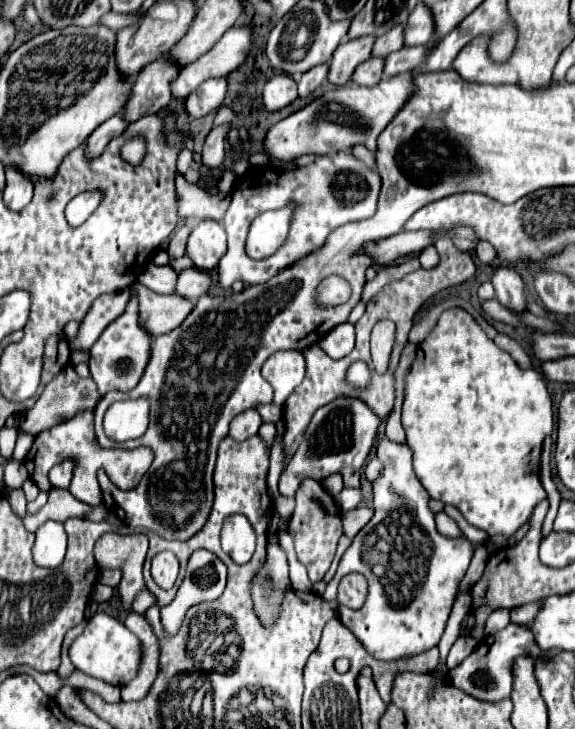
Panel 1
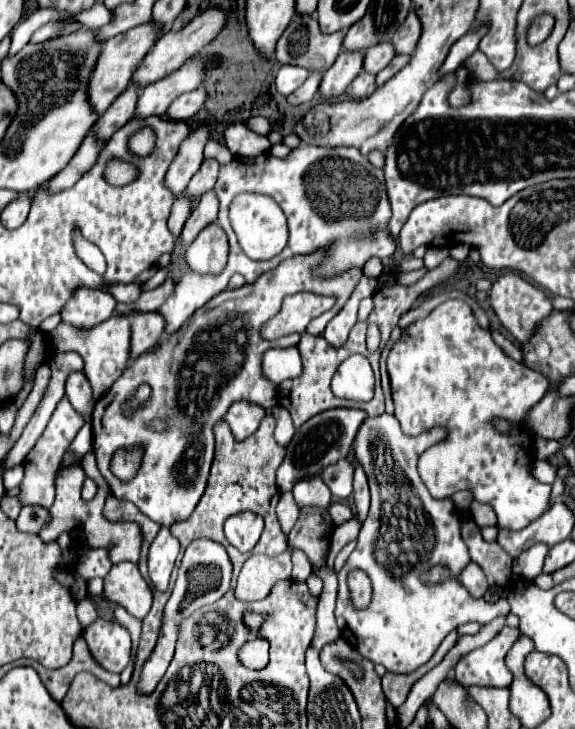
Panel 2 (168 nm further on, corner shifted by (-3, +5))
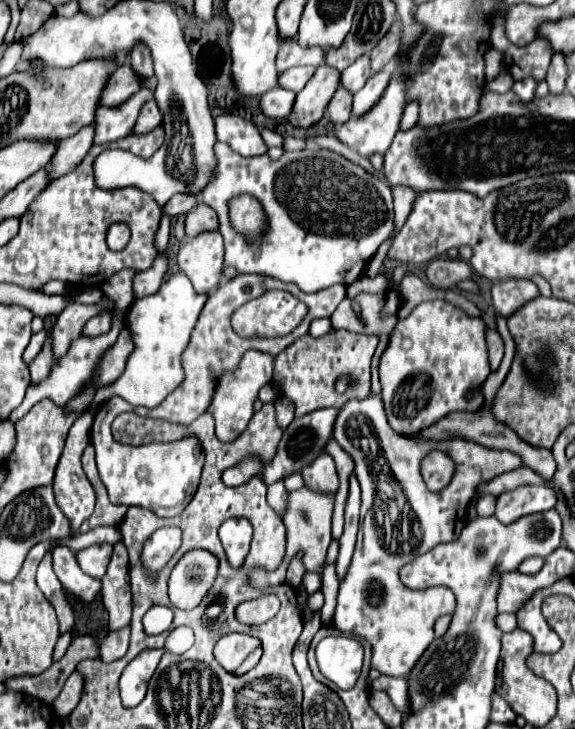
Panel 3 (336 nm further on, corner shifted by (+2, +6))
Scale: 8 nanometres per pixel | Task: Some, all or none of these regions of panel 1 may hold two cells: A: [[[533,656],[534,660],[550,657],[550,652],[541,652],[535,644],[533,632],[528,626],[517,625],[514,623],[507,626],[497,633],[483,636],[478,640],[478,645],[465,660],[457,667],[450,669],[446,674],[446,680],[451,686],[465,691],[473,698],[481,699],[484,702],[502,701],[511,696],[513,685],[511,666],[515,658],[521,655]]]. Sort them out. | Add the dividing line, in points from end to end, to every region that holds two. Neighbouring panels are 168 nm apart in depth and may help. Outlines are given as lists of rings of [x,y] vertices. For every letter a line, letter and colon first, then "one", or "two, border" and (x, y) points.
A: one

